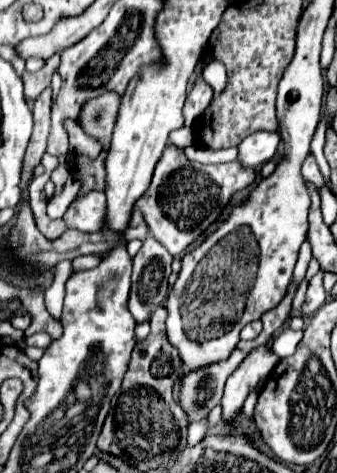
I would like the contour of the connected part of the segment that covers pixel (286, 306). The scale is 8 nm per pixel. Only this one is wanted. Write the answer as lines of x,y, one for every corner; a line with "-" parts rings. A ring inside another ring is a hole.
291,281
291,283
289,283
289,293
287,293
287,297
281,301
281,305
277,305
277,309
271,309
269,313
265,313
265,317
263,317
263,325
265,325
265,327
263,327
263,331
261,331
261,335
259,335
257,339
253,339
253,341
239,341
237,349
229,355
229,359
219,361
219,363
215,363
215,365
209,365
209,367
205,367
205,369
191,371
189,375
183,377
183,381
181,381
181,405
183,405
183,409
189,413
189,421
199,421
199,419
203,419
205,415
209,415
209,411
211,411
211,409
221,401
221,397
223,397
223,387
225,387
227,377
239,367
239,363
247,357
247,353
249,353
251,349
263,345
277,329
283,327
283,319
279,321
279,317
273,315
273,313
289,313
289,311
291,311
291,301
293,301
293,297
295,297
297,287
299,287
299,285
297,285
295,281
-
269,323
275,323
275,325
269,325

